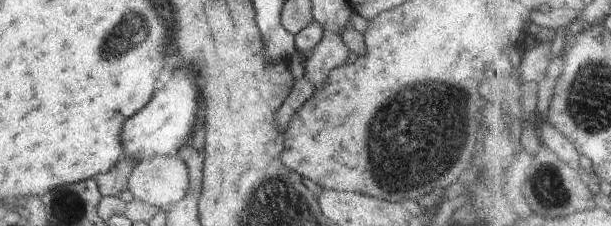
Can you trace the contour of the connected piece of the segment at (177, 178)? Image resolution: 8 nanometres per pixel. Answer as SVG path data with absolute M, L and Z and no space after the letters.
M177 155L140 160L127 179L127 189L134 198L162 210L178 203L188 188L189 171Z

